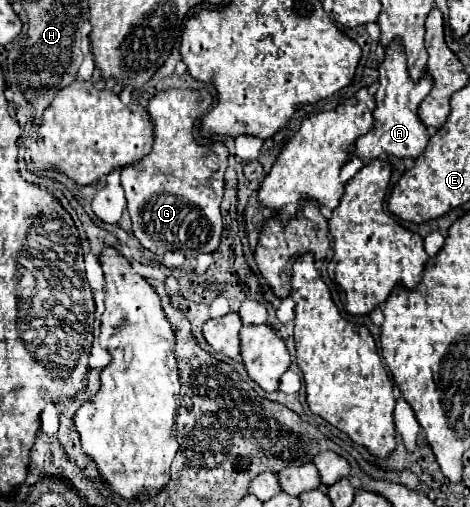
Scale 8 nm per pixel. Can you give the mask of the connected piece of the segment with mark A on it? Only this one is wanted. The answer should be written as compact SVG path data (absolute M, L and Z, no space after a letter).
M394 38L384 48L384 60L378 72L380 72L380 88L376 92L376 110L374 110L376 128L374 132L364 134L356 142L354 154L360 158L378 158L386 152L388 156L394 154L398 158L416 158L424 152L428 138L430 138L424 122L418 116L418 106L432 90L432 76L422 74L420 80L410 78L410 72L406 66L406 52L404 52L404 44L400 42L400 38Z

